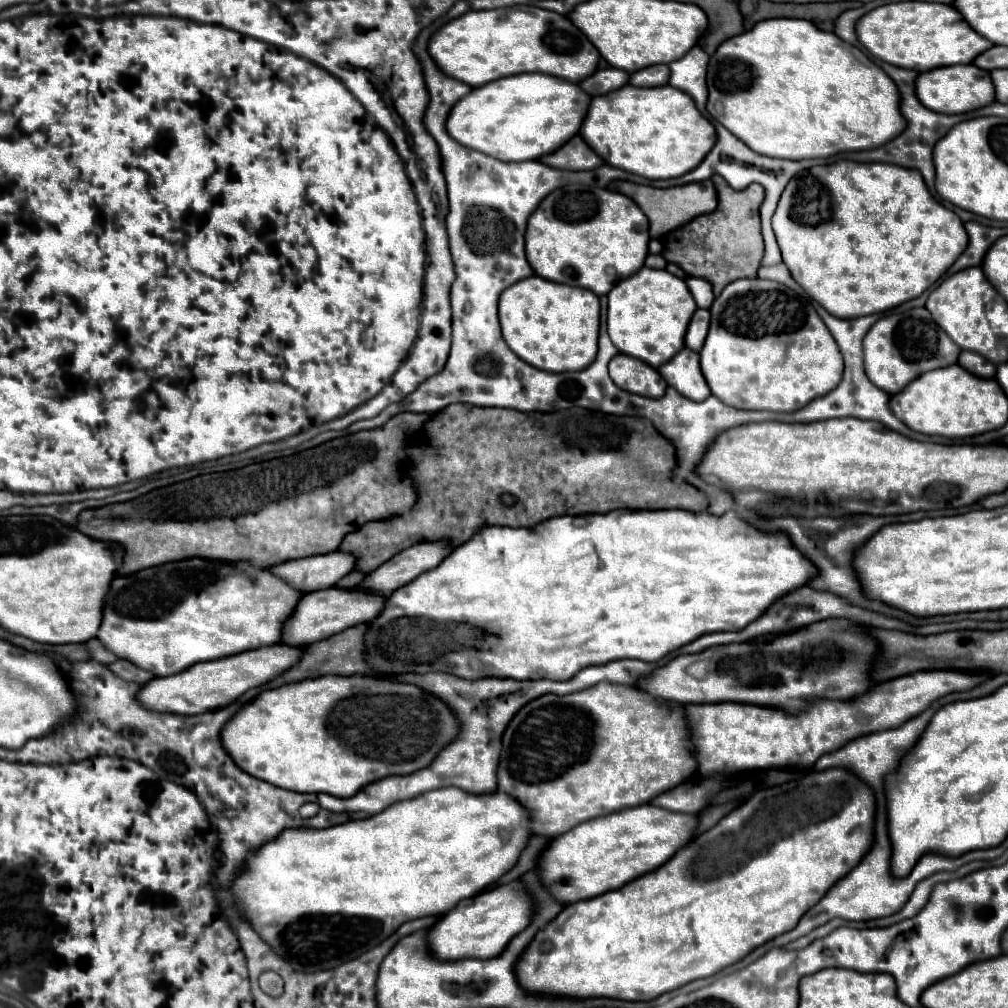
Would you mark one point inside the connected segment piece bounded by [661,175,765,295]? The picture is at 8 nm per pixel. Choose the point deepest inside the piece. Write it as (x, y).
(725, 245)

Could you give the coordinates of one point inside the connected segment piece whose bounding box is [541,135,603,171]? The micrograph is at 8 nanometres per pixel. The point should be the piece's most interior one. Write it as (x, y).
(577, 156)

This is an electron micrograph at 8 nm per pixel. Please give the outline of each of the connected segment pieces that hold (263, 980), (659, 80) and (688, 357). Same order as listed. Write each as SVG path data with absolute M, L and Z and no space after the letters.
M265 971L259 977L259 985L271 997L279 997L283 993L283 979L275 971Z
M651 65L649 69L631 73L631 79L629 79L629 83L635 87L659 87L659 85L667 85L667 81L669 81L667 65Z
M681 349L681 353L659 367L659 373L667 385L691 401L705 401L705 397L711 395L711 389L699 369L699 353L691 349Z

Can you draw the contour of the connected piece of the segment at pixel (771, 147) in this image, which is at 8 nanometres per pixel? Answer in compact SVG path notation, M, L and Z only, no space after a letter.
M765 19L765 21L759 21L751 31L745 31L737 37L727 39L725 43L721 43L709 59L707 87L709 87L709 101L707 101L709 115L715 121L719 121L721 125L725 125L735 137L745 141L753 151L767 155L767 157L797 161L797 159L827 159L827 157L833 157L833 155L845 153L845 151L867 151L867 149L885 145L893 137L901 135L907 127L907 121L899 109L901 95L897 93L897 85L893 83L893 79L881 67L877 67L865 53L861 53L855 45L841 41L835 33L821 31L811 21L805 21L805 19Z

